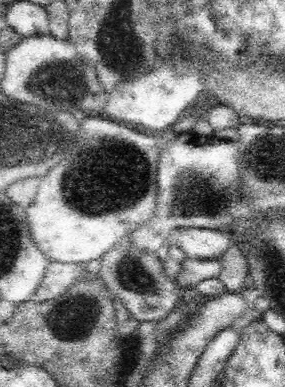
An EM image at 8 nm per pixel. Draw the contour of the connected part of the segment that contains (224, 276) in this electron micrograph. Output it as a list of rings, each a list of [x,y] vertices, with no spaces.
[[[233,242],[221,256],[220,261],[222,270],[218,278],[224,283],[226,292],[241,293],[248,276],[247,262],[243,258],[241,248],[235,248],[235,242]]]

